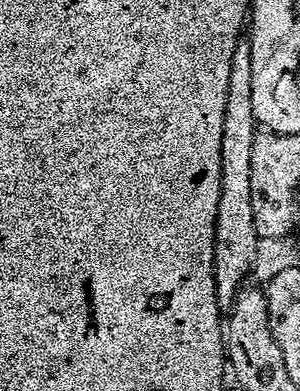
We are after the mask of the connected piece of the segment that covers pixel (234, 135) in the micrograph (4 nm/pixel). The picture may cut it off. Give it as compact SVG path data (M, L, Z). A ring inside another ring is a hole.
M239 42L232 54L232 71L228 74L228 99L224 101L224 124L220 133L220 204L216 206L214 227L214 286L219 305L234 302L238 289L247 283L246 275L254 264L260 238L252 222L250 183L252 142L256 121L252 114L252 54L250 45Z

